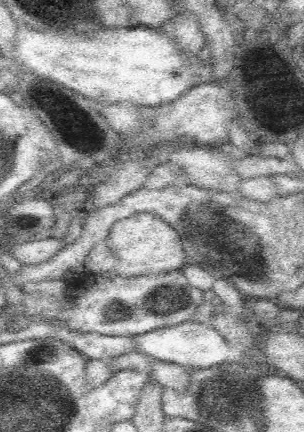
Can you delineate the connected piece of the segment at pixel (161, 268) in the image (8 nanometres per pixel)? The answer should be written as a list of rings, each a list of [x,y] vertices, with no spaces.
[[[138,213],[130,219],[116,221],[108,235],[108,247],[116,259],[114,273],[122,277],[142,277],[142,275],[158,275],[170,273],[184,267],[184,247],[180,235],[172,225],[166,225],[162,219],[150,213]]]

